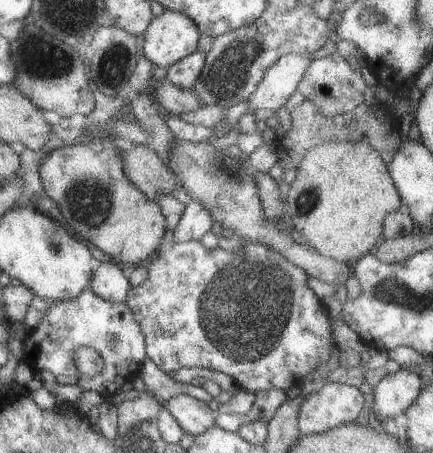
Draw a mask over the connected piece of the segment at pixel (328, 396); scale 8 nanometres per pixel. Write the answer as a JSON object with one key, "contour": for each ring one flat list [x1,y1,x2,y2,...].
{"contour":[[327,382,304,400,297,417,301,435,317,434,354,421,367,409,369,397,358,387]]}

